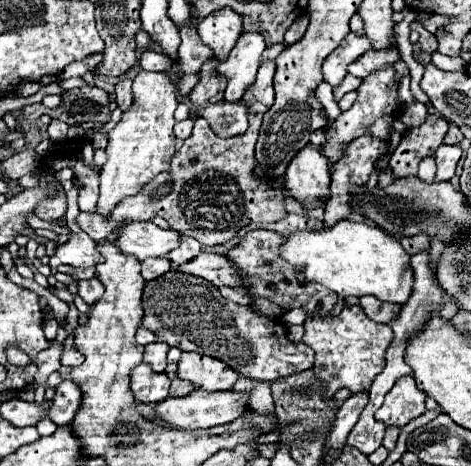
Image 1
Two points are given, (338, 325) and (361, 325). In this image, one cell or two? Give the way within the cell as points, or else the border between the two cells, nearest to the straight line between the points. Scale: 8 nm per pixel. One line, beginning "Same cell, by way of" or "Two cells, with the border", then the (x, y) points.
Same cell, by way of (339, 328), (348, 336)

